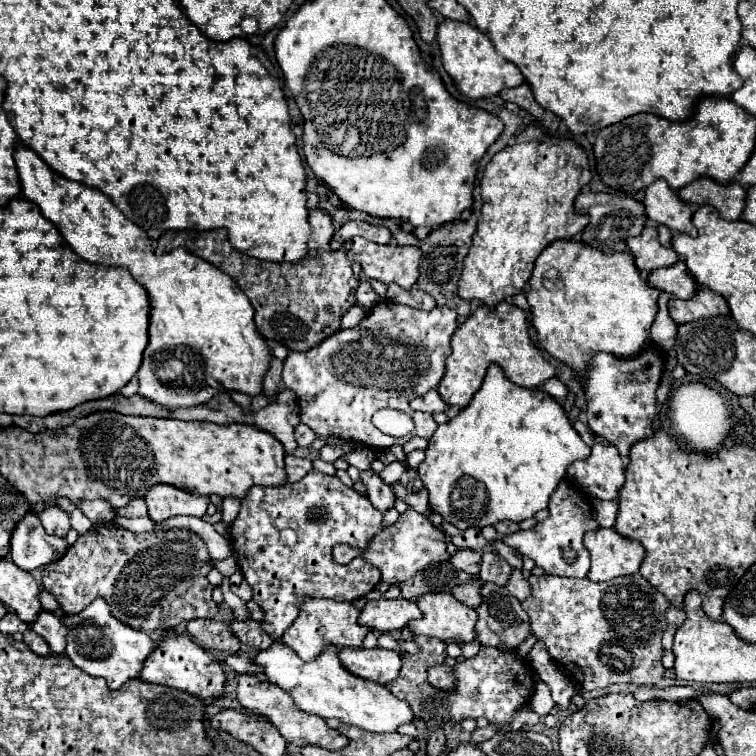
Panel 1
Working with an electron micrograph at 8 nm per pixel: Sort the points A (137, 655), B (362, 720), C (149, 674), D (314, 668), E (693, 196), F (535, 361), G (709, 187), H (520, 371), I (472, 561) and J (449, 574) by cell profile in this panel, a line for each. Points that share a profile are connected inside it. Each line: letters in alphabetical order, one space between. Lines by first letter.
A
B D
C
E G
F H
I
J

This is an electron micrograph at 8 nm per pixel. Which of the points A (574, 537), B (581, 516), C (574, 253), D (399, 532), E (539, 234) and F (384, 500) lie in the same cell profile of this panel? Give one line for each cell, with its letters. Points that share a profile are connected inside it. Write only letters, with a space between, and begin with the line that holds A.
A B
C
D
E
F

